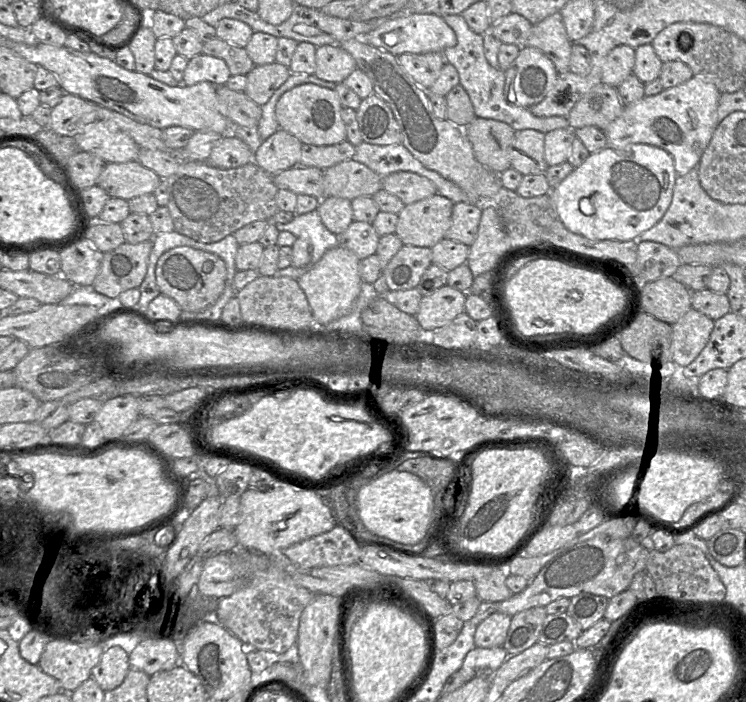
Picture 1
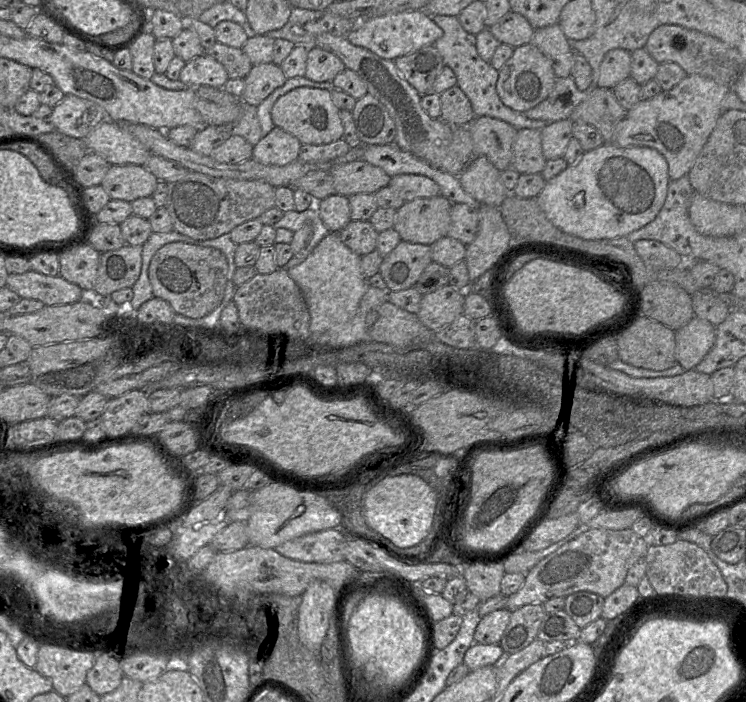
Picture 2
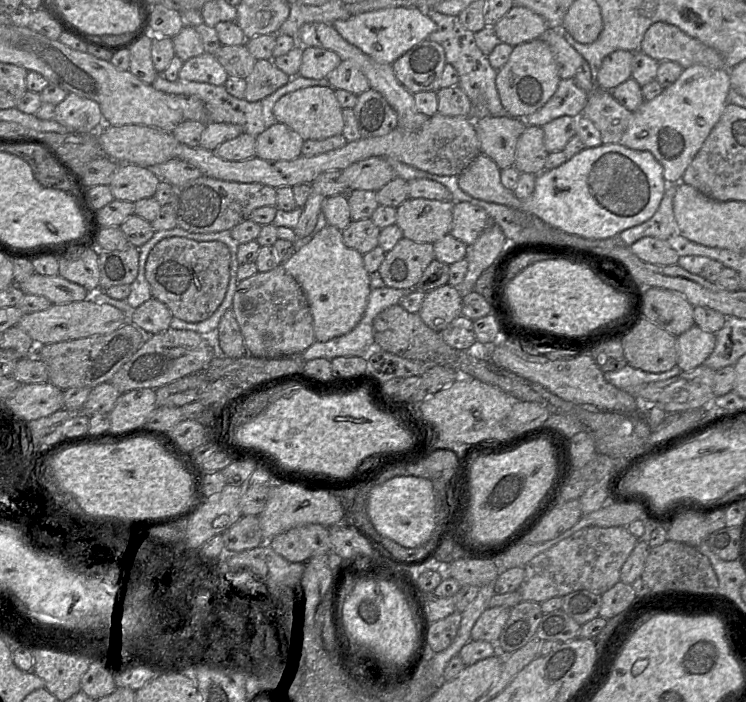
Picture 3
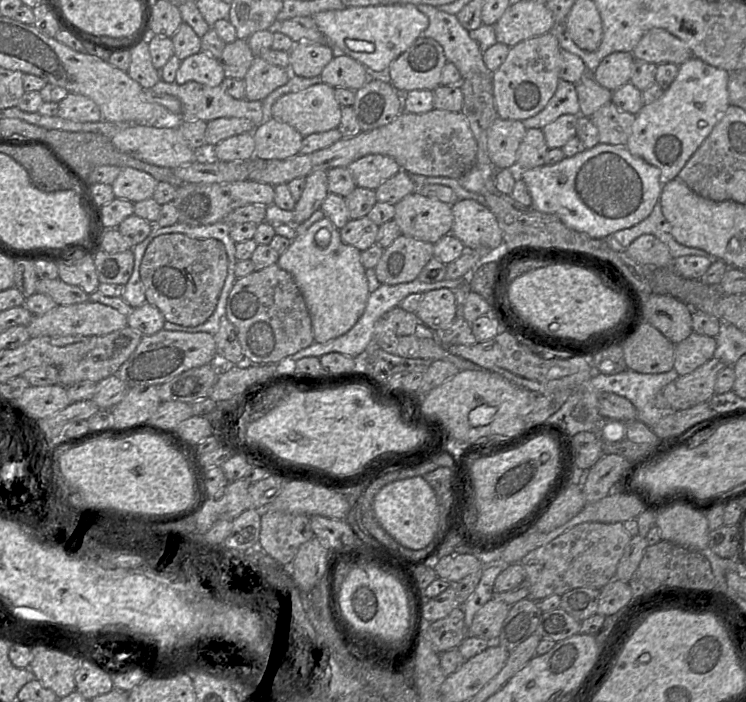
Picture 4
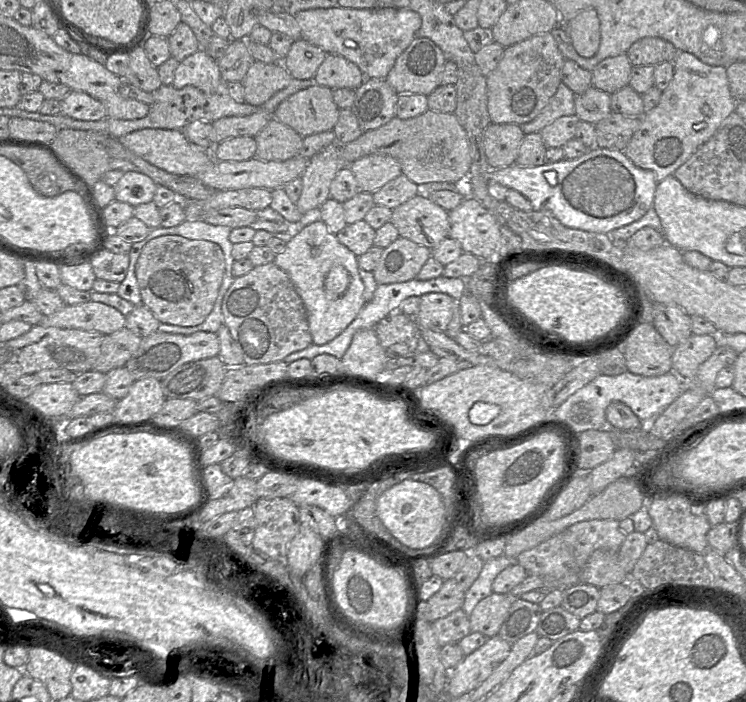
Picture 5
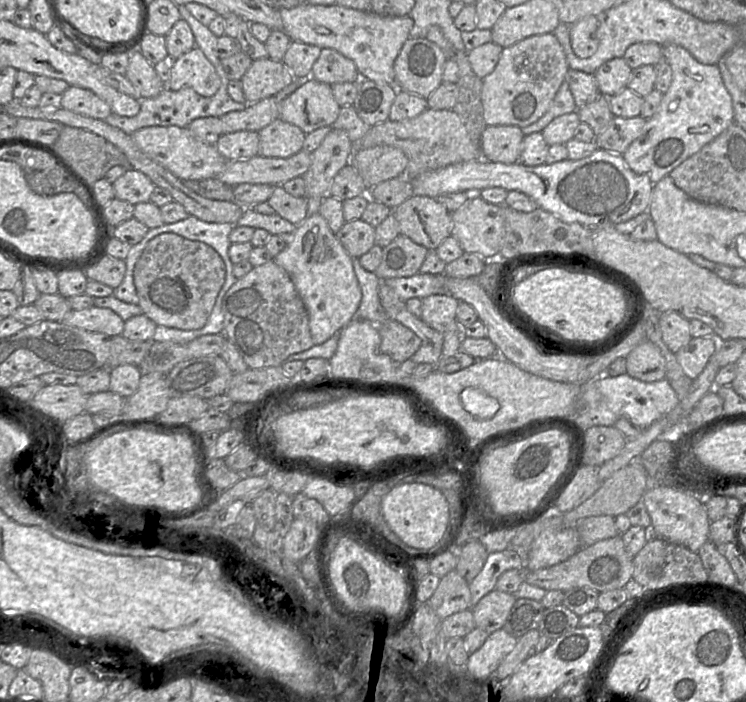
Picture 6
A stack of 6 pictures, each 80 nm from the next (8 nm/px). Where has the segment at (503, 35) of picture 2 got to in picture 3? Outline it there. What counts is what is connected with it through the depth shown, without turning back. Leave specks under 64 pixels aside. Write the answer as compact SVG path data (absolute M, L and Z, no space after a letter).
M514 5L493 27L499 41L512 47L539 39L549 30L540 15L518 5Z

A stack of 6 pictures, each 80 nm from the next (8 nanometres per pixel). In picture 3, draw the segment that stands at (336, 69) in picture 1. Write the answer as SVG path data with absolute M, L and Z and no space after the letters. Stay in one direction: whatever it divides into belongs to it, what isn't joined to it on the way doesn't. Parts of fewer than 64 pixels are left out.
M303 46L298 75L310 79L326 79L340 62L338 55L330 50Z

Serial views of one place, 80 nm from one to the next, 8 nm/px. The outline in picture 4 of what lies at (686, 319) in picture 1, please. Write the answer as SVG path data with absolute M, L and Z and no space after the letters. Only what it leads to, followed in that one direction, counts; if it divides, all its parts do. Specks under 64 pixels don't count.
M694 331L675 345L673 368L679 376L693 372L714 357L716 338L701 335Z

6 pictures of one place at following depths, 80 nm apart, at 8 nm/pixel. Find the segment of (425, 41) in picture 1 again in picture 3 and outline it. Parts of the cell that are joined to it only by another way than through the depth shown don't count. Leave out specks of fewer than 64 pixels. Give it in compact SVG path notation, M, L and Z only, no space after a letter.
M392 7L355 14L347 19L335 21L331 26L348 43L359 48L371 59L389 65L412 47L428 39L436 29L435 23L418 7Z

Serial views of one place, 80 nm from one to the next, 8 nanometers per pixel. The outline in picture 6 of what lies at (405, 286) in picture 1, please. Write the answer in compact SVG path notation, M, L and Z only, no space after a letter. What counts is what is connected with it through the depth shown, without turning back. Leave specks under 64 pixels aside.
M399 234L382 248L381 261L374 273L381 281L388 278L413 276L420 271L428 251L424 246Z

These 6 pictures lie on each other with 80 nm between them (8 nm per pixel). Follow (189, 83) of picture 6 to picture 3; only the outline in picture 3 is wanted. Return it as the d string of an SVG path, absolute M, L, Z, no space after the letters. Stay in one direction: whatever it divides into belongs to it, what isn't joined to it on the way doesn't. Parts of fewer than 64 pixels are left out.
M203 53L183 63L179 72L179 80L207 83L224 86L229 78L224 67L213 54Z

